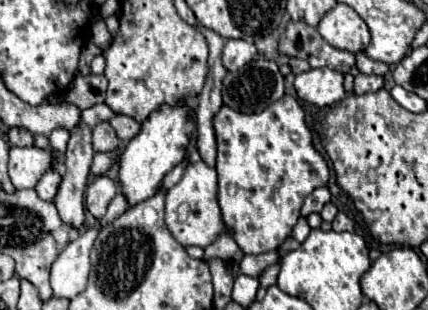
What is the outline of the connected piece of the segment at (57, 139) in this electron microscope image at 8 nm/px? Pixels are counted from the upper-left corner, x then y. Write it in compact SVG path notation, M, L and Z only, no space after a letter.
M54 128L52 134L50 134L50 144L52 144L54 150L58 150L60 154L64 154L68 138L70 138L70 134L68 134L66 128Z

